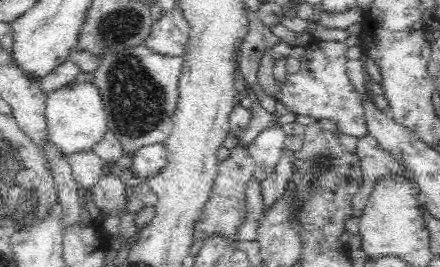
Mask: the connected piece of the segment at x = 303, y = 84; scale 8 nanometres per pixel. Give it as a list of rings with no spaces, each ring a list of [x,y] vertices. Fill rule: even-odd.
[[[315,40],[301,57],[300,70],[286,76],[281,89],[281,102],[290,113],[308,115],[316,120],[330,119],[338,124],[340,133],[364,139],[368,133],[362,97],[350,84],[345,69],[349,61],[346,57],[348,49],[344,42]]]

